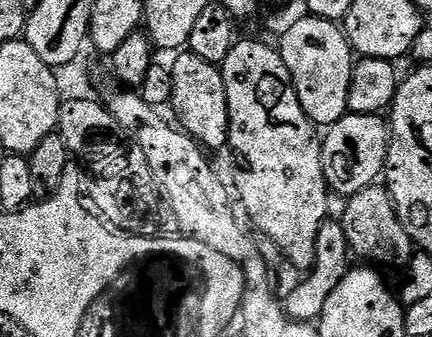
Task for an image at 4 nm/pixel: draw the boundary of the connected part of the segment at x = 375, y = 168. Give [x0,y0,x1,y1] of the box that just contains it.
[320,112,389,198]

